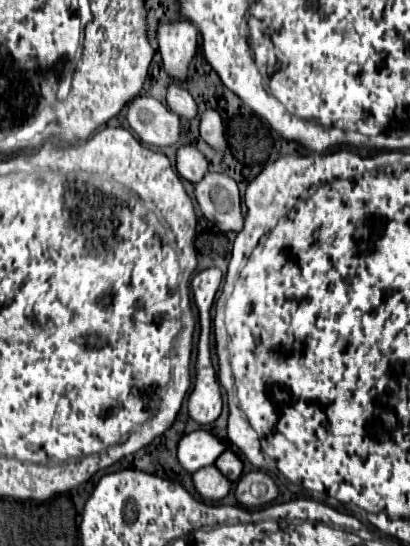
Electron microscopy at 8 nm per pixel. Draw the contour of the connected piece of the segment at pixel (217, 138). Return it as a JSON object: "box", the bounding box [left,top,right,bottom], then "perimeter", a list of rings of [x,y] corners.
{"box":[200,110,228,152],"perimeter":[[[206,110],[202,114],[202,118],[200,118],[200,136],[210,148],[214,148],[218,152],[226,152],[228,142],[224,138],[224,122],[222,122],[222,118],[216,110]]]}

